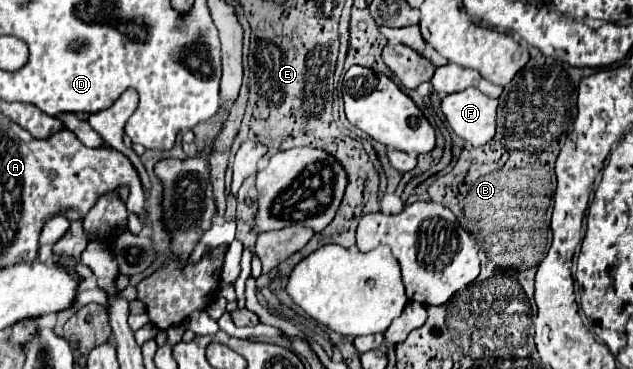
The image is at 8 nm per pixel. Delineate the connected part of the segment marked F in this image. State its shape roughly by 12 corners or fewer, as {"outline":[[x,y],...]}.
{"outline":[[476,87],[446,95],[442,113],[474,147],[496,133],[498,99]]}

